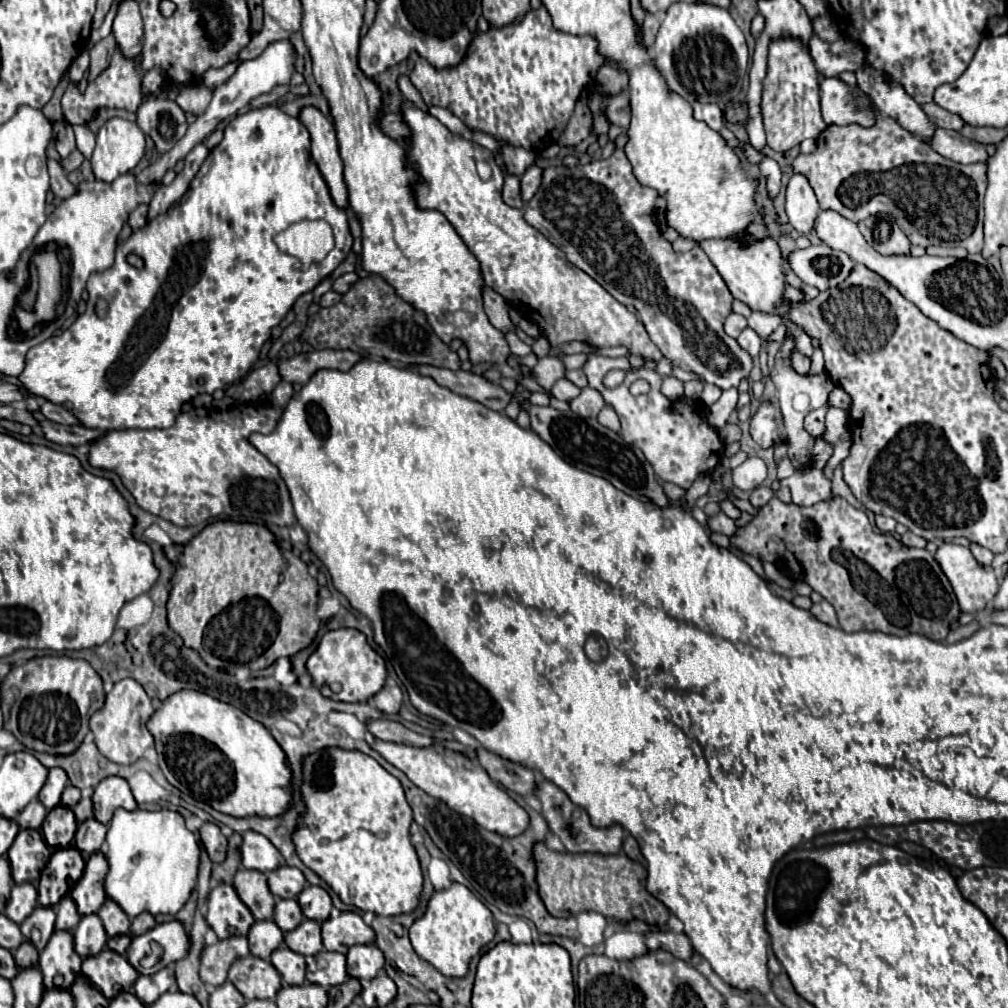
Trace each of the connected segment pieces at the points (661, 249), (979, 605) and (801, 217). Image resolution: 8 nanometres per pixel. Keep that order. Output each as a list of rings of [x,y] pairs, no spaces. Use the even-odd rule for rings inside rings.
[[[617,149],[607,159],[576,165],[576,169],[564,165],[546,167],[542,187],[526,203],[524,219],[550,243],[562,249],[572,265],[596,279],[616,301],[622,305],[632,305],[638,311],[648,337],[662,351],[662,355],[672,361],[672,365],[694,373],[704,383],[712,383],[722,391],[738,387],[740,381],[748,379],[752,371],[752,357],[736,343],[736,339],[724,333],[724,319],[732,313],[734,297],[718,269],[710,265],[708,255],[700,247],[694,247],[688,253],[672,251],[672,245],[662,237],[654,221],[656,199],[658,193],[642,187],[634,179],[624,150]]]
[[[940,545],[936,555],[934,555],[942,567],[942,571],[946,573],[956,597],[958,597],[958,605],[962,609],[962,613],[972,613],[976,615],[978,611],[986,609],[988,603],[994,599],[994,595],[998,593],[998,577],[996,573],[992,571],[992,567],[988,565],[982,565],[974,559],[974,555],[970,553],[968,547],[962,547],[962,545]]]
[[[794,173],[788,191],[786,191],[786,213],[790,219],[790,225],[800,233],[810,233],[814,229],[814,221],[820,213],[818,199],[814,195],[814,189],[810,187],[808,179],[800,173]]]

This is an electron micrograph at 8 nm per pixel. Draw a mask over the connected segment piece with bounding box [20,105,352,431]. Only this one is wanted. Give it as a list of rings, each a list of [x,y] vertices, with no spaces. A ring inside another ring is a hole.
[[[266,105],[260,109],[250,109],[246,113],[236,115],[224,129],[224,139],[220,141],[218,147],[214,147],[208,155],[208,159],[204,161],[204,165],[200,167],[198,175],[194,177],[194,181],[190,183],[190,189],[184,193],[184,197],[174,203],[164,215],[158,215],[156,219],[148,221],[144,227],[140,227],[138,231],[134,231],[124,243],[120,243],[116,247],[116,261],[110,269],[106,269],[104,273],[94,273],[88,279],[88,307],[86,313],[82,317],[78,317],[60,337],[50,337],[44,343],[32,347],[28,351],[26,357],[26,369],[20,375],[22,385],[26,387],[28,393],[44,397],[52,403],[60,403],[64,407],[70,407],[70,411],[74,411],[74,415],[78,415],[78,419],[82,419],[82,425],[92,427],[92,429],[100,429],[100,431],[114,431],[114,429],[166,429],[172,427],[182,405],[196,397],[198,393],[214,393],[216,389],[222,389],[238,379],[242,379],[250,367],[256,363],[258,353],[262,349],[262,345],[270,339],[270,331],[272,327],[276,327],[284,315],[292,309],[292,305],[296,303],[296,299],[308,291],[312,291],[322,279],[326,279],[350,253],[352,249],[352,235],[350,235],[350,227],[348,227],[348,217],[344,213],[344,209],[340,209],[328,191],[328,185],[318,169],[318,165],[314,163],[312,155],[310,155],[310,133],[306,131],[306,127],[296,119],[286,115],[282,109]],[[302,219],[324,219],[330,223],[332,231],[334,231],[334,239],[336,239],[336,249],[332,249],[332,253],[318,265],[314,263],[310,269],[302,269],[302,263],[292,257],[292,255],[284,255],[278,251],[274,237],[284,231],[288,225],[302,221]],[[128,253],[136,253],[142,257],[144,265],[142,269],[136,269],[132,265],[126,263],[126,255]],[[98,297],[104,297],[108,301],[108,315],[104,319],[98,319],[98,315],[94,313],[94,303]]]

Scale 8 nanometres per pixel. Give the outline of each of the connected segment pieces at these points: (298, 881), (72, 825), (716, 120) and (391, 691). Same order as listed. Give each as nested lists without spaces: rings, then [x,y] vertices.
[[[288,865],[270,871],[266,877],[268,877],[270,891],[280,899],[296,899],[306,885],[302,871]]]
[[[58,805],[52,811],[48,811],[42,825],[42,833],[50,847],[68,847],[74,839],[76,827],[78,823],[74,813],[68,807]]]
[[[694,103],[694,117],[700,119],[700,121],[706,121],[712,129],[720,131],[724,127],[724,121],[722,121],[722,109],[714,103]]]
[[[388,681],[374,697],[372,697],[374,705],[382,711],[382,713],[388,713],[388,715],[394,715],[398,713],[400,705],[402,705],[402,691],[400,687],[394,683],[394,681]]]

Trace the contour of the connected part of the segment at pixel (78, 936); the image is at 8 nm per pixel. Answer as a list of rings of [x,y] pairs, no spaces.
[[[84,915],[74,931],[74,949],[76,953],[86,959],[90,955],[96,955],[106,947],[108,935],[104,931],[104,925],[98,915]]]

